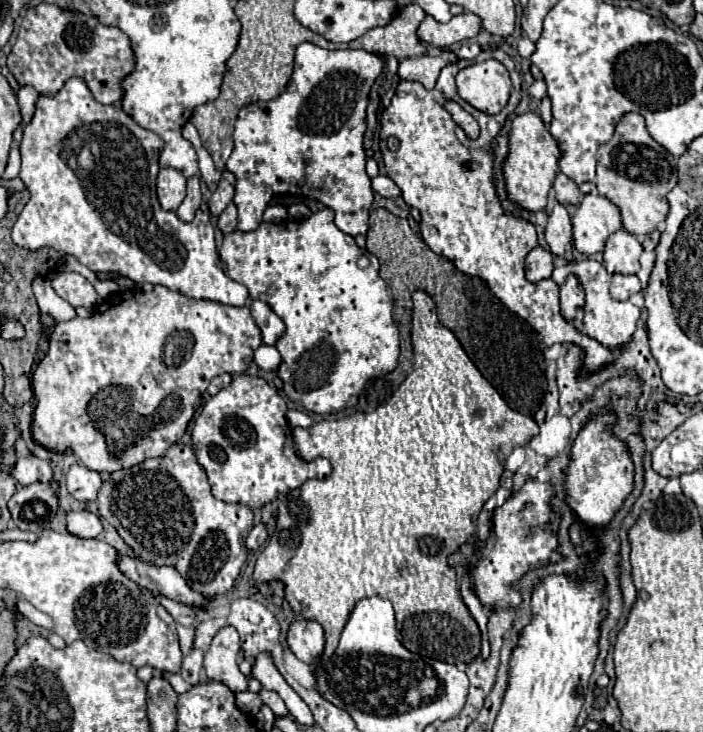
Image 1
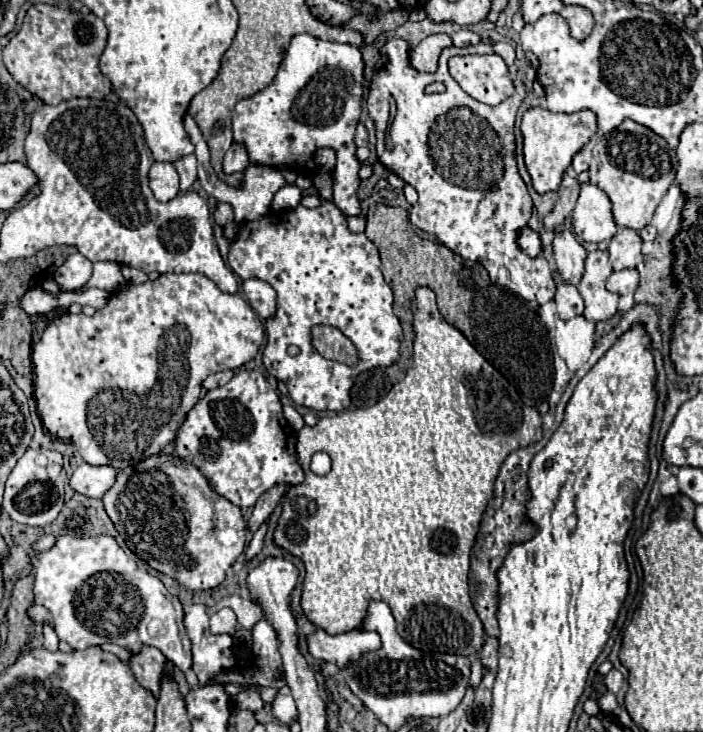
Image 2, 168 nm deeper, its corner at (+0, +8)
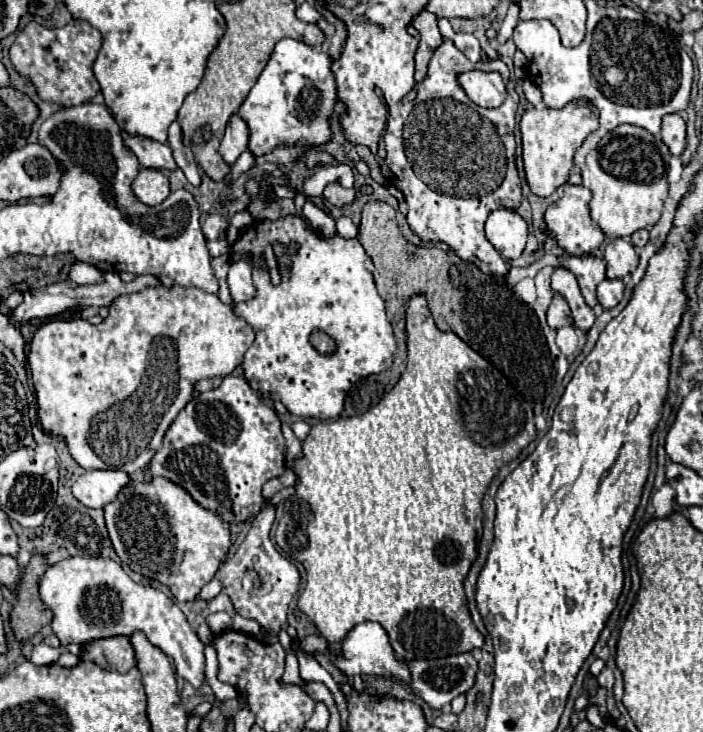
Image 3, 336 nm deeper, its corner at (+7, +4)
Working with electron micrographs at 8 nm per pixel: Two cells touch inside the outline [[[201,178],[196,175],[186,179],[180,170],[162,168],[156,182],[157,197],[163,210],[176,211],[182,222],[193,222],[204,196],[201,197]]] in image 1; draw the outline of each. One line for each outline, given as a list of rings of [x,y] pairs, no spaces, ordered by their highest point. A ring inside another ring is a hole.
[[[162,168],[156,182],[157,197],[163,210],[176,211],[186,196],[187,179],[175,168]]]
[[[198,175],[187,179],[186,196],[181,202],[181,206],[176,210],[179,220],[182,220],[182,222],[193,222],[195,214],[199,211],[199,207],[204,200],[204,196],[201,197],[199,184],[202,188],[201,178]]]

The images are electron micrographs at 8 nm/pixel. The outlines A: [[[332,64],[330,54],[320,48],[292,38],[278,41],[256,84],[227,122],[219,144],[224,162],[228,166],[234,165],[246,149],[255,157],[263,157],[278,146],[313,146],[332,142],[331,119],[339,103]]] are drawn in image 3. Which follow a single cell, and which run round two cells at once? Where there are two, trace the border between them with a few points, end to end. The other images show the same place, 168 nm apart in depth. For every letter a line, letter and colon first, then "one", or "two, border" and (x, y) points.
A: two, border (237, 113), (247, 126), (248, 148)

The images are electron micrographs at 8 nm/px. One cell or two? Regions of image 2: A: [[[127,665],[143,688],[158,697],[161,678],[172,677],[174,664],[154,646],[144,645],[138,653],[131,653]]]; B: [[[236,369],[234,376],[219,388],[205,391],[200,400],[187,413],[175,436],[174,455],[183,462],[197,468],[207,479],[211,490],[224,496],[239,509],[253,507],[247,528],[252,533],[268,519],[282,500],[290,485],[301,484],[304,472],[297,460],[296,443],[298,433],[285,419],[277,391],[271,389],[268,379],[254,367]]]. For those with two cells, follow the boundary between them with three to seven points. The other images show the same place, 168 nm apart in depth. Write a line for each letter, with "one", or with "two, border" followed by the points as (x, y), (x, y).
A: one
B: two, border (290, 484), (275, 483), (256, 500), (254, 507)

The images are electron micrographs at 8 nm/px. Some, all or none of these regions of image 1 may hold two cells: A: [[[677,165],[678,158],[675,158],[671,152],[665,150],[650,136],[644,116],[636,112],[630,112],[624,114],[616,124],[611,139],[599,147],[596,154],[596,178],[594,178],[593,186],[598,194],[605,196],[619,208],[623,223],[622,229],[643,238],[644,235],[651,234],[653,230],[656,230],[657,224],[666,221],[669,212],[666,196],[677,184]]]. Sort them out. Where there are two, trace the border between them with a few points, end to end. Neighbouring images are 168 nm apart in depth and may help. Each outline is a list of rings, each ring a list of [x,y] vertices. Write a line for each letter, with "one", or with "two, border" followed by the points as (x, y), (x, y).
A: one

